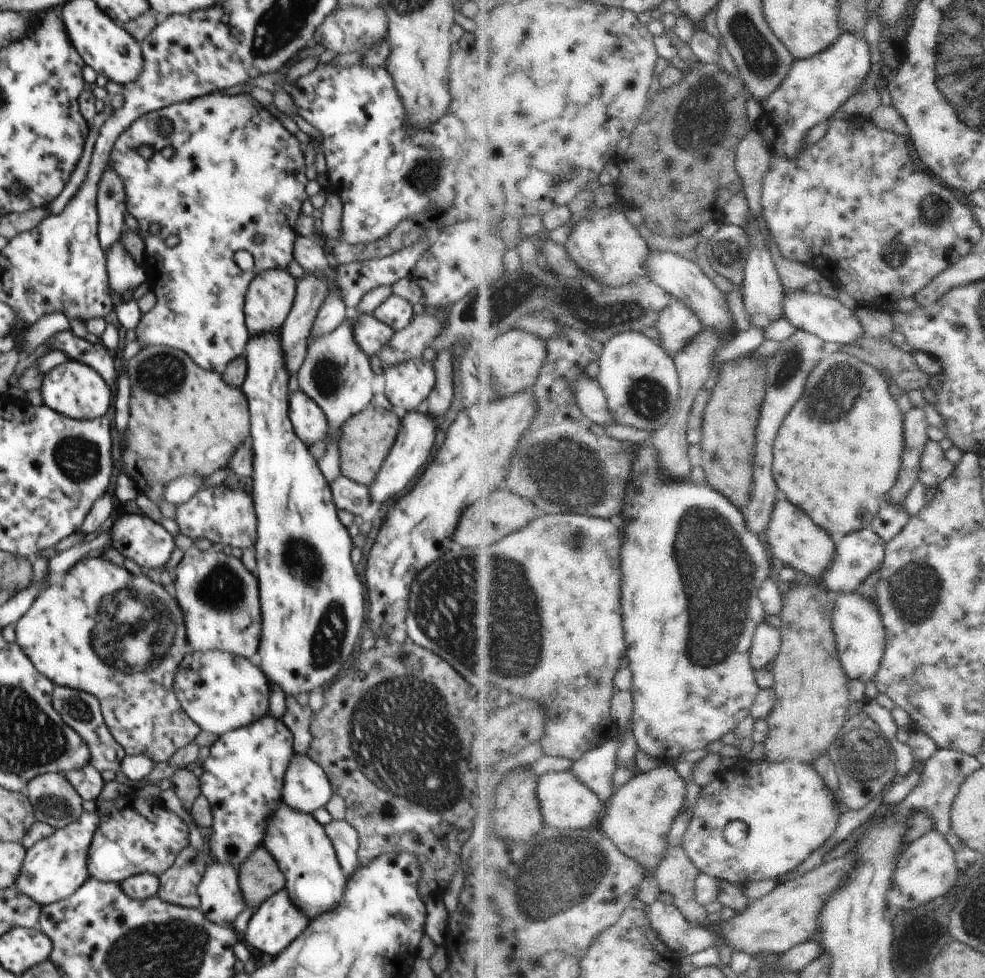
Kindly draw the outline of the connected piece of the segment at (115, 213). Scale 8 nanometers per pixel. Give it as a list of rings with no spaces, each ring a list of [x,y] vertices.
[[[107,166],[97,189],[97,238],[104,254],[119,240],[125,228],[125,193],[120,178]]]

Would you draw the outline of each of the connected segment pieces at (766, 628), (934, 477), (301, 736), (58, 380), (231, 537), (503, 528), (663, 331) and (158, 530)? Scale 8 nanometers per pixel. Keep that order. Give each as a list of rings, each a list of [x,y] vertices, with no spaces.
[[[764,622],[758,628],[753,646],[753,665],[754,668],[762,670],[771,668],[778,660],[783,645],[783,630]]]
[[[929,441],[925,448],[926,456],[922,456],[921,482],[927,489],[936,488],[953,475],[957,466],[946,460],[945,452],[938,443]]]
[[[293,697],[285,700],[286,711],[281,719],[292,734],[293,752],[296,755],[306,755],[311,746],[313,711],[310,706],[300,706]]]
[[[77,361],[64,362],[47,374],[43,374],[39,390],[42,391],[42,401],[45,406],[77,420],[101,418],[106,415],[109,405],[112,404],[111,388],[102,376],[90,366]]]
[[[226,485],[204,487],[186,503],[175,508],[176,524],[180,533],[194,542],[206,538],[217,548],[230,546],[240,550],[253,549],[257,540],[256,516],[251,494],[244,489],[233,489]]]
[[[500,488],[490,498],[483,497],[481,501],[475,501],[460,514],[456,534],[452,540],[460,546],[470,546],[470,548],[476,548],[482,544],[496,544],[516,532],[522,532],[536,518],[536,510],[538,510],[536,506],[530,498],[518,495],[512,490]]]
[[[674,299],[663,313],[658,330],[660,344],[676,360],[705,329],[702,318],[682,300]]]
[[[132,506],[120,509],[108,525],[112,536],[111,546],[124,558],[134,560],[138,566],[142,567],[152,582],[160,583],[160,575],[165,571],[164,567],[170,560],[175,547],[171,534],[161,524],[156,524]]]

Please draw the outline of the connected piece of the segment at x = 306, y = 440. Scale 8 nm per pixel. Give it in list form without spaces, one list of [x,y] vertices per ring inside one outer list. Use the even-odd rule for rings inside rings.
[[[295,391],[290,394],[288,405],[293,430],[306,447],[328,440],[330,426],[327,417],[314,400],[308,399],[301,391]]]

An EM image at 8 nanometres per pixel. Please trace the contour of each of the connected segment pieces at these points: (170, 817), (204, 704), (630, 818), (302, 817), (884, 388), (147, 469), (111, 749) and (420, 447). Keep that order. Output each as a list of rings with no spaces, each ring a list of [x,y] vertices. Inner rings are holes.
[[[159,800],[131,803],[131,806],[118,810],[118,814],[110,813],[100,816],[100,825],[94,834],[92,845],[87,855],[87,870],[89,877],[104,883],[122,883],[126,878],[139,873],[162,875],[176,861],[178,854],[189,845],[188,826],[172,812],[167,812]]]
[[[193,651],[179,665],[173,692],[182,711],[201,729],[220,737],[269,713],[270,685],[255,660],[223,651]]]
[[[666,764],[638,775],[623,786],[610,801],[606,808],[607,814],[600,822],[600,827],[606,835],[614,840],[628,856],[634,857],[634,860],[644,864],[644,868],[650,871],[650,876],[644,880],[639,895],[648,906],[657,902],[660,894],[664,892],[656,874],[662,862],[672,851],[668,836],[674,828],[678,814],[686,804],[686,794],[688,794],[688,783],[685,777],[677,768],[671,768]]]
[[[282,800],[273,811],[262,845],[277,861],[285,877],[284,890],[289,900],[310,921],[334,911],[343,900],[348,877],[339,864],[325,826],[320,825],[312,815],[289,808]]]
[[[843,350],[838,353],[827,355],[823,362],[814,370],[809,379],[803,398],[796,404],[793,411],[786,418],[778,436],[777,447],[775,448],[774,472],[782,495],[787,497],[793,504],[802,507],[822,528],[830,532],[831,536],[848,537],[855,532],[868,528],[876,520],[876,516],[882,512],[882,507],[890,501],[889,493],[893,491],[898,483],[904,465],[905,453],[907,450],[907,439],[905,432],[906,413],[900,410],[898,402],[890,394],[890,382],[874,366],[862,360],[858,356],[846,353]]]
[[[157,345],[144,347],[134,358],[130,359],[126,373],[128,373],[130,379],[131,398],[130,421],[128,422],[128,428],[125,432],[126,445],[122,448],[122,462],[124,463],[122,470],[123,473],[128,475],[130,480],[133,480],[134,484],[138,486],[140,493],[146,495],[151,501],[158,504],[160,500],[162,500],[162,490],[164,490],[170,480],[176,479],[181,475],[209,477],[218,469],[226,469],[234,463],[235,453],[241,448],[244,442],[248,442],[250,431],[248,404],[245,395],[240,389],[226,385],[219,373],[199,368],[184,352],[171,347],[158,347]]]
[[[56,685],[51,704],[54,710],[60,714],[62,721],[84,740],[89,751],[89,764],[100,772],[112,770],[119,773],[122,760],[126,756],[125,751],[113,740],[101,714],[99,701],[86,692]]]
[[[423,409],[407,413],[401,419],[400,429],[395,439],[394,445],[390,448],[389,454],[384,458],[381,468],[378,470],[374,481],[367,486],[367,492],[371,504],[383,504],[402,490],[410,486],[410,482],[416,480],[418,472],[424,468],[426,462],[430,462],[432,455],[438,445],[436,430],[440,424],[440,419],[432,419]]]

